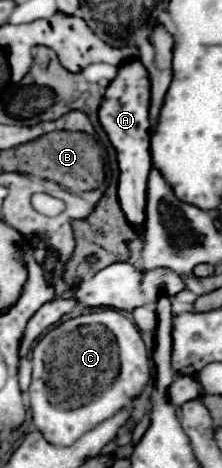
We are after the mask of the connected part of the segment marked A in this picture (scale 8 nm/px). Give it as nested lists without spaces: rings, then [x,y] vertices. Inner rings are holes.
[[[130,59],[118,67],[118,75],[108,85],[104,93],[104,101],[100,105],[100,123],[118,151],[118,165],[120,165],[118,199],[122,211],[126,213],[126,217],[134,227],[140,227],[144,223],[146,183],[148,183],[148,173],[152,169],[152,159],[150,159],[152,123],[150,123],[150,81],[144,65],[138,59]]]

